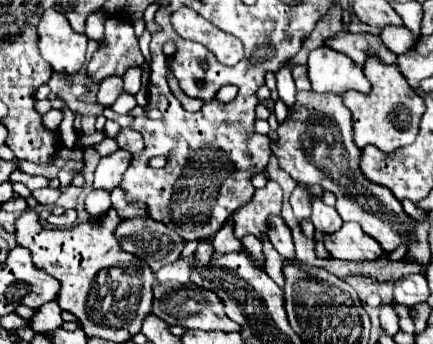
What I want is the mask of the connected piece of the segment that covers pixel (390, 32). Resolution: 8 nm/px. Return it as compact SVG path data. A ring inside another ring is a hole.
M396 26L384 28L384 30L380 32L380 40L382 40L384 46L386 46L390 52L394 52L394 54L404 54L404 52L408 52L408 50L414 46L414 42L416 42L416 40L412 38L410 30L404 28L404 26L400 26L400 28L396 28Z

